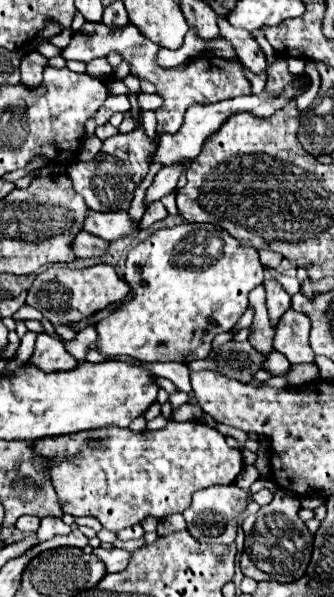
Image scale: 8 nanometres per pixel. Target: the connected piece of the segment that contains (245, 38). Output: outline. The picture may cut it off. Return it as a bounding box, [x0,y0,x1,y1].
[217,16,267,74]

